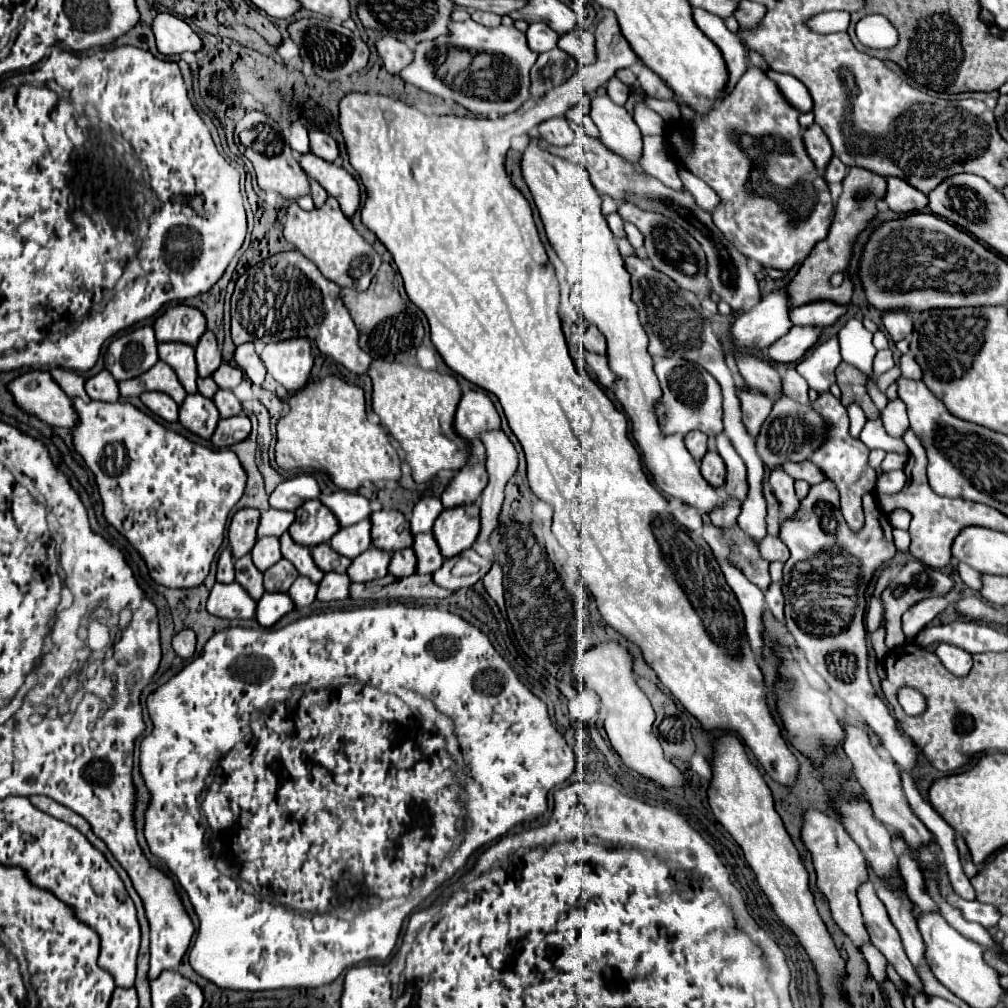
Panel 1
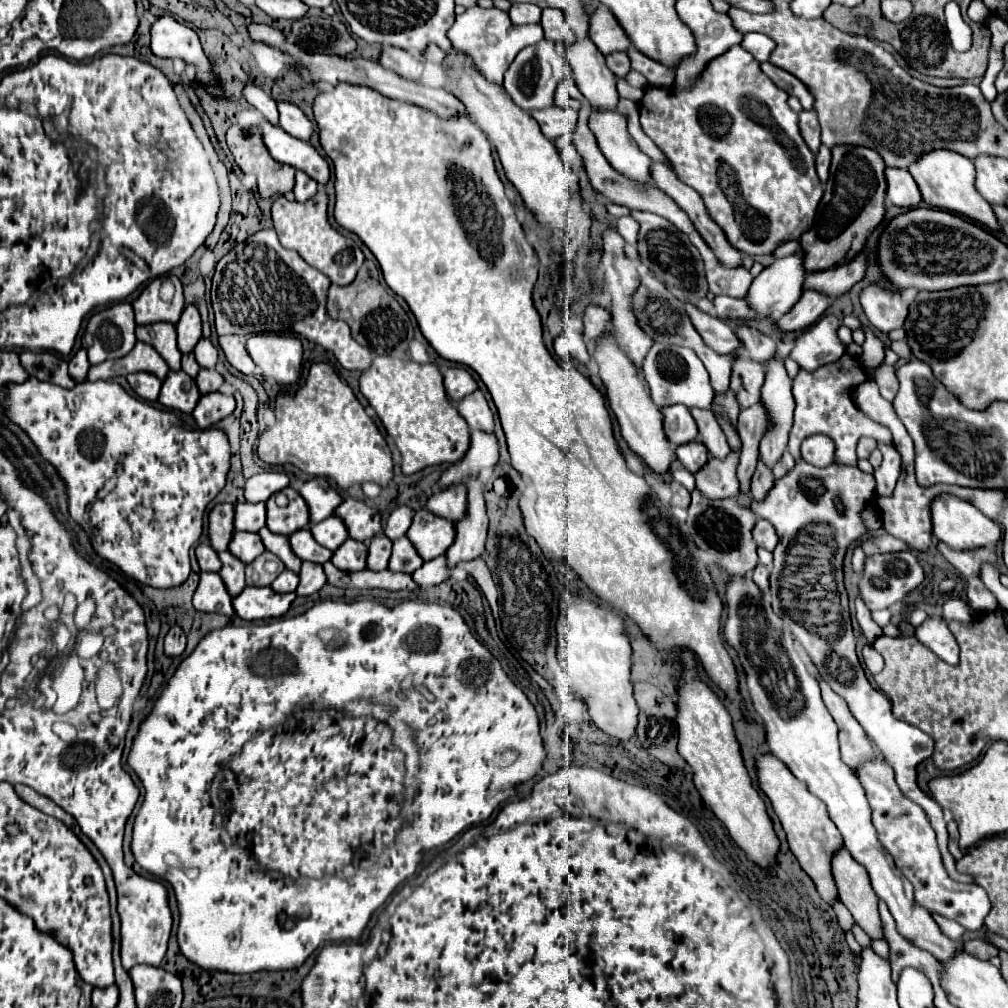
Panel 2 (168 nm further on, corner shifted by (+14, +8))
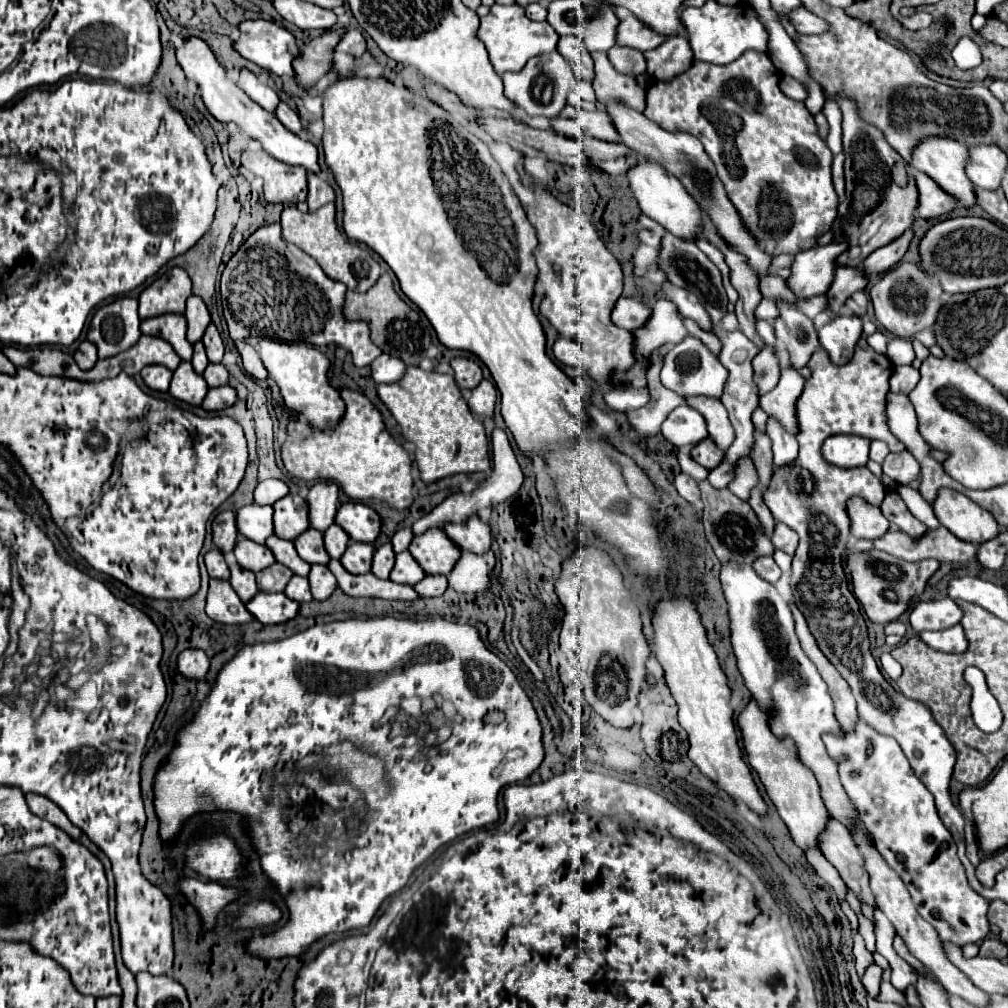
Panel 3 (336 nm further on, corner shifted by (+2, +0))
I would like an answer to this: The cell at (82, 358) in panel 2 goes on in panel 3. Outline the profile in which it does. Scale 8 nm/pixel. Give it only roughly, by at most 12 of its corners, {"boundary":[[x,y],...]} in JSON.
{"boundary":[[82,341],[74,353],[80,369],[92,369],[96,347]]}

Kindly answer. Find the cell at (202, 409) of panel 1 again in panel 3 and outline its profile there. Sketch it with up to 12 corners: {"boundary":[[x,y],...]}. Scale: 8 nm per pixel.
{"boundary":[[190,361],[174,371],[170,395],[202,405],[208,385]]}

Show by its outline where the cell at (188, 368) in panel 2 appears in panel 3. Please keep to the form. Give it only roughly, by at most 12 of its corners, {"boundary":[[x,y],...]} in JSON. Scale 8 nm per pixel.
{"boundary":[[196,341],[192,365],[196,373],[204,373],[208,357],[202,341]]}

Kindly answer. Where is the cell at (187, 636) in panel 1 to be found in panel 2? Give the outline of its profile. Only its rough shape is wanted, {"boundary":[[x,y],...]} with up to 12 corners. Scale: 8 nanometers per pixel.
{"boundary":[[172,627],[164,639],[164,653],[178,657],[184,653],[186,635]]}

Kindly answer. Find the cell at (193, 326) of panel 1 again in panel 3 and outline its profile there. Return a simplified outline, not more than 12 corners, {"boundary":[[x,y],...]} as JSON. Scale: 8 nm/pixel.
{"boundary":[[182,267],[140,295],[140,317],[184,313],[192,283]]}

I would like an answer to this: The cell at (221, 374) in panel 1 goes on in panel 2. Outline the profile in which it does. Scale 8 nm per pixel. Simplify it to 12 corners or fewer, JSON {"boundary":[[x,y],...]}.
{"boundary":[[200,339],[194,357],[202,369],[214,369],[218,351],[208,339]]}

